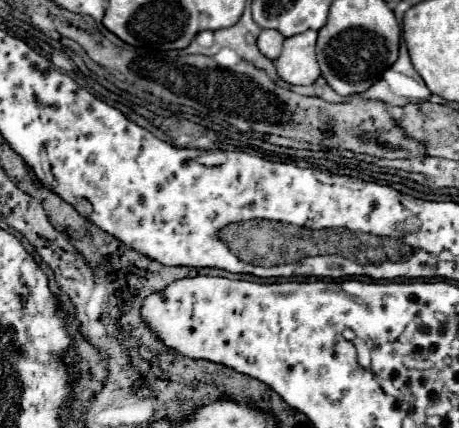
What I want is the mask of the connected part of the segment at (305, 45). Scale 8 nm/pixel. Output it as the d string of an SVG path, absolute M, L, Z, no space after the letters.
M302 32L284 40L280 58L274 60L278 76L288 84L312 84L320 76L316 62L316 36L318 32Z

